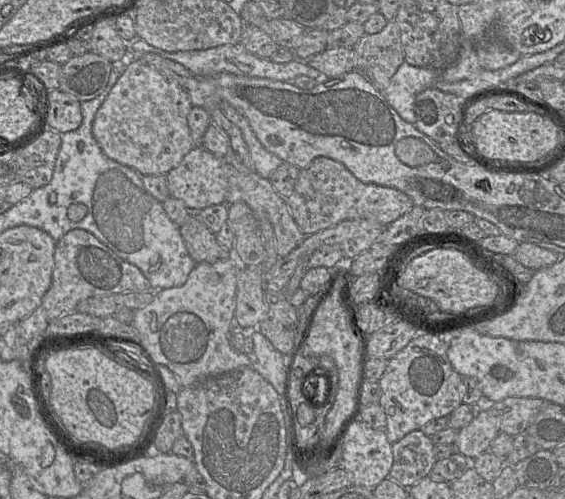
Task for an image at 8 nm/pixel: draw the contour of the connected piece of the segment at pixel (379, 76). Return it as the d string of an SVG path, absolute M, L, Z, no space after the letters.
M388 21L387 25L379 33L363 35L352 48L355 51L355 71L368 79L378 91L383 91L388 87L391 78L405 61L400 29L395 21Z

